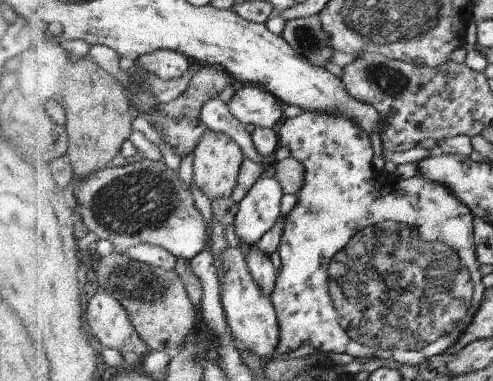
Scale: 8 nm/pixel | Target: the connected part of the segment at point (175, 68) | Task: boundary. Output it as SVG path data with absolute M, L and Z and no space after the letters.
M161 49L149 53L139 58L137 63L148 72L154 72L155 76L160 76L165 80L181 78L191 68L189 57L173 49Z

